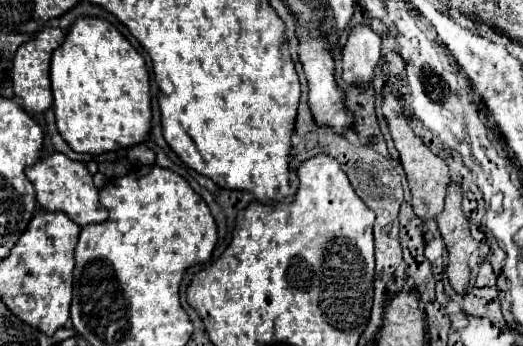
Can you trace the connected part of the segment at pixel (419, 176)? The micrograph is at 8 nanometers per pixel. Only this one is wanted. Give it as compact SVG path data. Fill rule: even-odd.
M384 85L384 87L382 87L382 95L384 95L382 113L384 113L386 121L388 121L388 127L390 127L394 145L396 145L396 149L398 149L398 153L400 153L400 163L402 163L404 173L406 173L406 179L408 179L408 183L410 183L414 213L416 213L420 219L424 219L424 221L434 219L434 217L444 209L446 187L448 187L448 183L450 183L448 165L446 165L438 155L434 155L434 153L422 143L420 137L414 135L414 131L412 131L410 125L408 125L408 119L406 119L404 113L402 113L400 101L392 95L390 85Z

